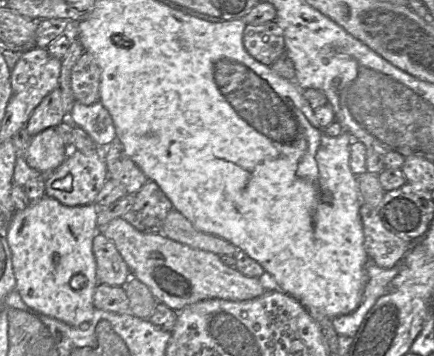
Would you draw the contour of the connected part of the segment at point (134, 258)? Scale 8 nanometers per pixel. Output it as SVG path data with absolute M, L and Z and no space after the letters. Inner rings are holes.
M122 217L112 220L99 232L115 244L128 265L130 276L148 286L158 302L177 312L207 299L245 301L266 292L261 279L243 275L236 268L226 265L217 254L179 243L161 232L140 232Z

